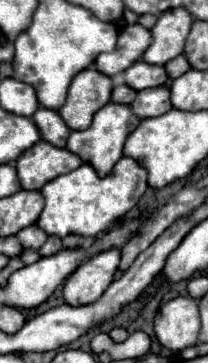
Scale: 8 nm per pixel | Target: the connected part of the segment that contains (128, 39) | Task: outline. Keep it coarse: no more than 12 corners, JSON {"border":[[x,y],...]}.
{"border":[[141,24],[119,32],[115,50],[97,56],[95,68],[115,76],[135,64],[151,32]]}

